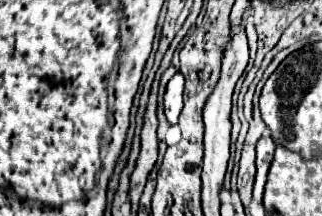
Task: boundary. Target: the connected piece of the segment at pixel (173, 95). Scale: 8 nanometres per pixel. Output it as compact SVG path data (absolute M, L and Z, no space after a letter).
M177 73L169 81L167 91L165 91L165 105L163 105L163 109L165 109L165 117L167 117L169 125L177 123L181 107L183 107L183 77L181 77L181 73Z

